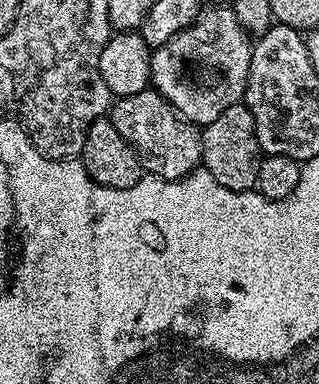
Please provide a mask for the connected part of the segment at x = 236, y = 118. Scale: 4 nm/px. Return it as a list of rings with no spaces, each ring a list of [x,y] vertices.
[[[243,102],[227,106],[215,122],[201,128],[201,164],[219,182],[232,192],[252,192],[256,189],[259,178],[259,166],[263,153],[255,134],[255,118]]]

